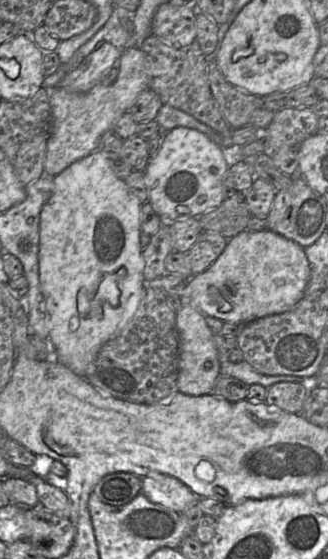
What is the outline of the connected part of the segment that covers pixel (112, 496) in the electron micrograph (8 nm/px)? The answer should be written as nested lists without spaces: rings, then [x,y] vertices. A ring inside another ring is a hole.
[[[116,472],[101,478],[93,493],[105,504],[122,506],[140,494],[141,488],[142,478],[131,473]]]

